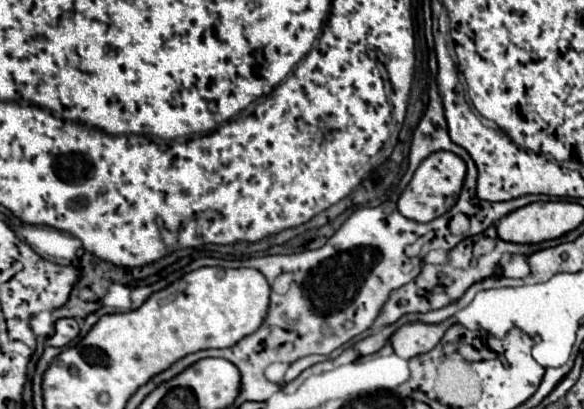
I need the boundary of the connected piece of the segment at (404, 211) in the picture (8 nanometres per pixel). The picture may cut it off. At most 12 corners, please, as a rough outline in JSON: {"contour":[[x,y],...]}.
{"contour":[[435,151],[421,161],[397,209],[427,221],[455,205],[463,159]]}

